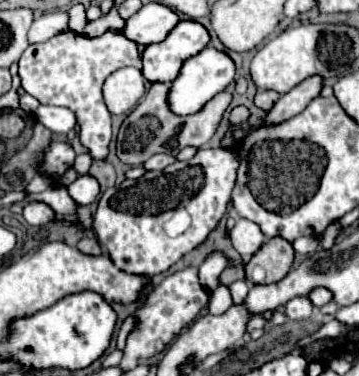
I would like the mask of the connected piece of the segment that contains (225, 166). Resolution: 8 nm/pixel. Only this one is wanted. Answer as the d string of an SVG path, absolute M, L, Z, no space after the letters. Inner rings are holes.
M209 148L199 150L187 162L175 162L165 170L145 172L139 180L125 180L119 186L109 188L99 198L93 220L97 240L119 270L149 278L167 272L181 256L201 246L225 216L235 186L237 166L239 160L235 150ZM183 208L191 216L191 226L181 236L169 238L163 224L175 210Z

